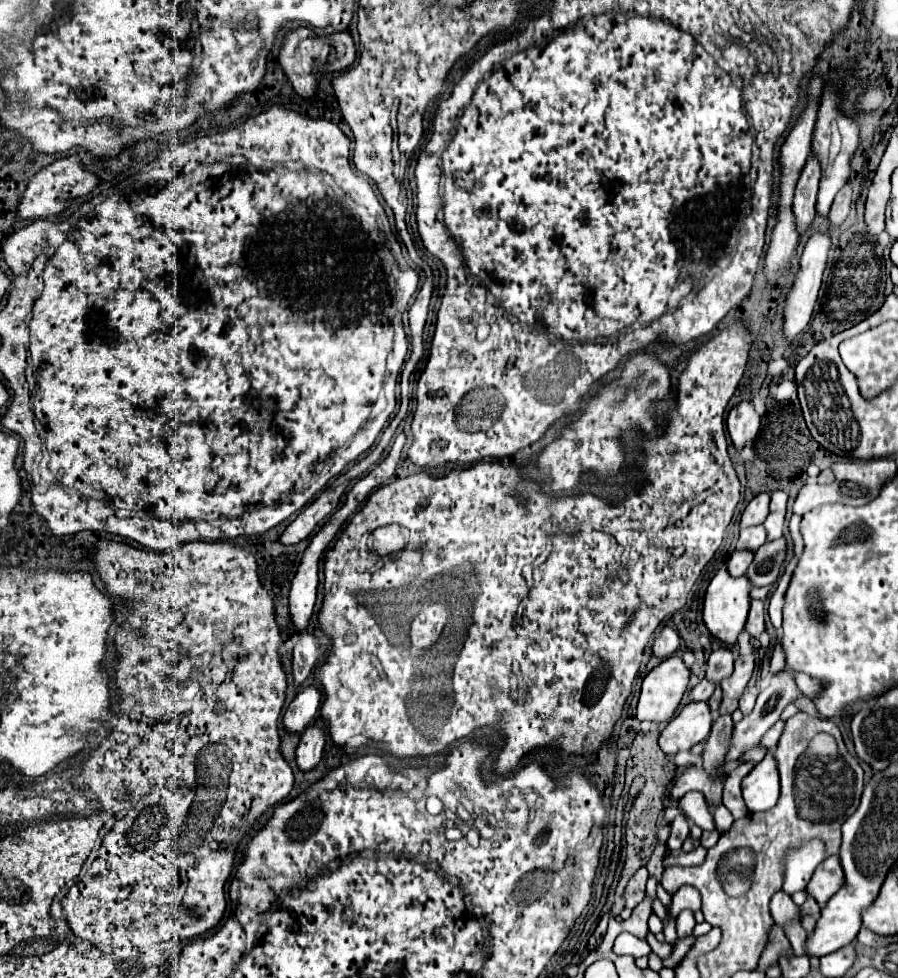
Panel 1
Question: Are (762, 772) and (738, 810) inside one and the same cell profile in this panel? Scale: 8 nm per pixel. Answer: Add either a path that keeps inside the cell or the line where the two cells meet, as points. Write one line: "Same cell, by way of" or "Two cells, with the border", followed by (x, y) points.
Two cells, with the border (748, 812), (748, 807), (745, 805), (742, 796), (742, 780), (751, 772), (751, 769), (753, 769), (754, 764)

